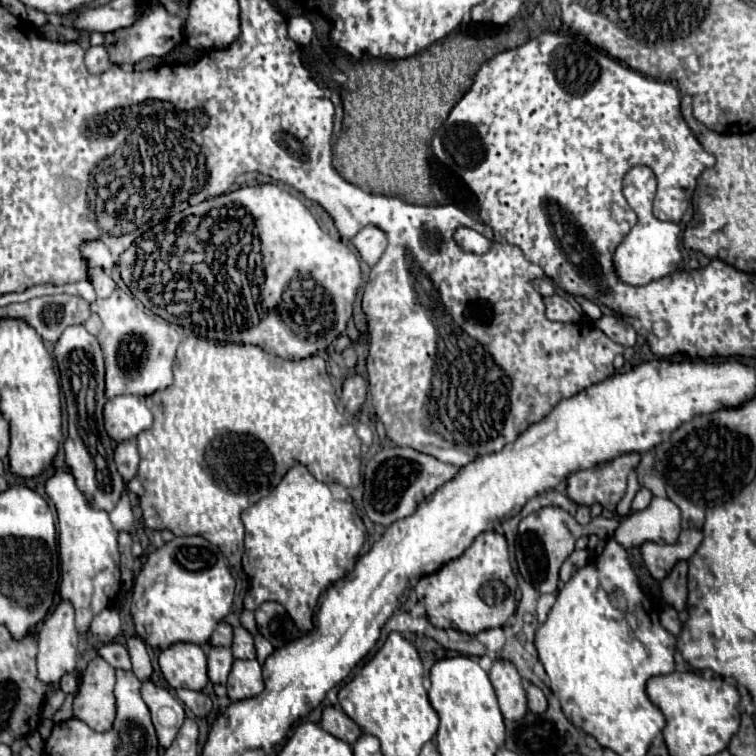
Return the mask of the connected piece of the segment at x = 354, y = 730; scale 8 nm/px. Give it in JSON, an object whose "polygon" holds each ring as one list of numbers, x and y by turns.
{"polygon":[[327,706,323,710,319,724,323,730,327,730,329,734,333,734,335,738,339,738,347,744,353,744,363,734,361,728,339,706]]}

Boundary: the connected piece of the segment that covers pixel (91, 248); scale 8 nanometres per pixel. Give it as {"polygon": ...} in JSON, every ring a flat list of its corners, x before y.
{"polygon":[[89,240,81,244,81,254,87,266,99,266,99,268,113,268,113,256,107,250,107,246,101,240]]}

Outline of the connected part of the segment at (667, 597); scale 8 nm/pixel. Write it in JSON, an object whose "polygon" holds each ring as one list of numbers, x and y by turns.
{"polygon":[[679,560,673,570,661,580,661,594,667,604,675,610,683,610,687,606,687,562]]}

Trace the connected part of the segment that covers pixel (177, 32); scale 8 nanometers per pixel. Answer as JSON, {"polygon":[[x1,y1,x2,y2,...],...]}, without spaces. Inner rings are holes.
{"polygon":[[155,6,153,10,149,10,149,14,145,14,145,18,141,18,141,22,129,26,129,30,115,30,105,34,105,48,113,64,125,64,125,62,135,64,149,56,161,58,181,42,183,26,185,26,185,18,173,16,167,10,161,10,161,6]]}

